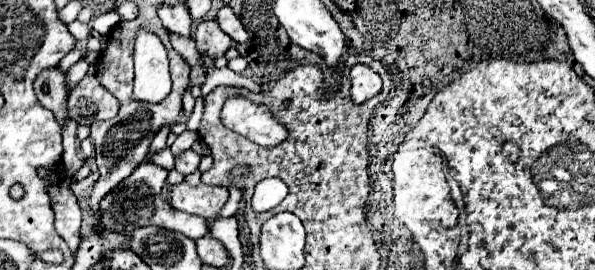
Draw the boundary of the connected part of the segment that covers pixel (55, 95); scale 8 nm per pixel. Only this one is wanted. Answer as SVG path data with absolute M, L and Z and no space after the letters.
M58 68L46 70L34 82L34 90L36 90L40 104L44 108L52 110L54 116L56 116L56 122L60 126L64 126L68 122L66 102L68 102L68 94L70 94L70 90L66 86L66 74Z

